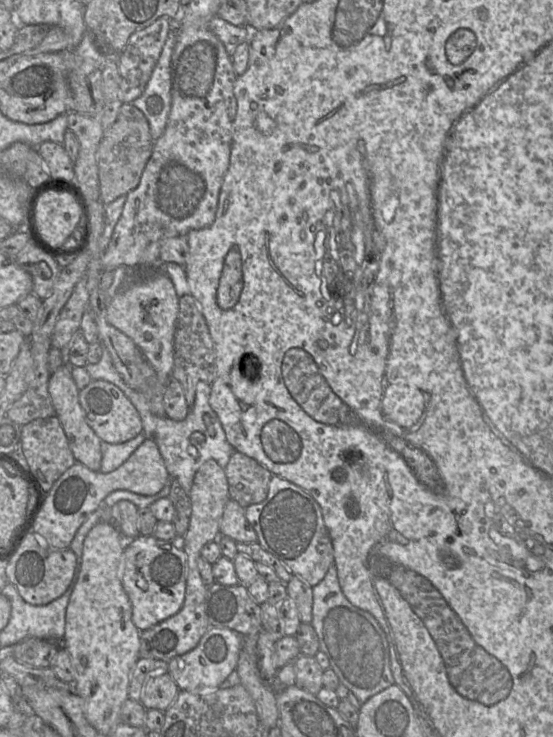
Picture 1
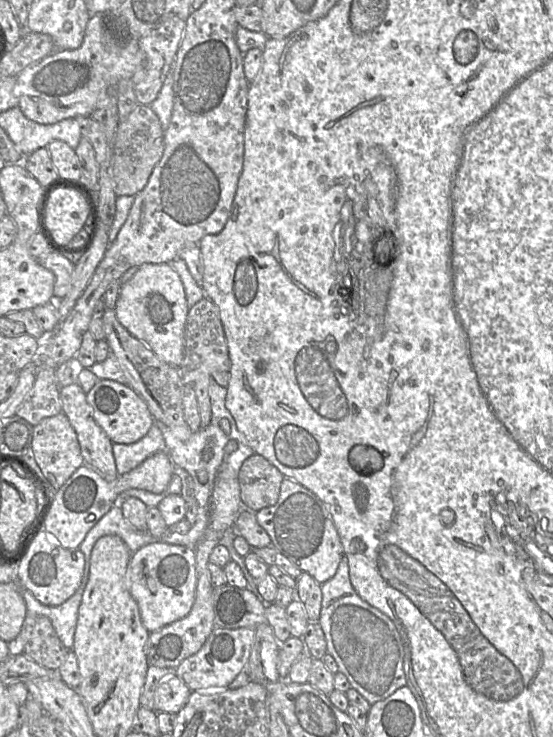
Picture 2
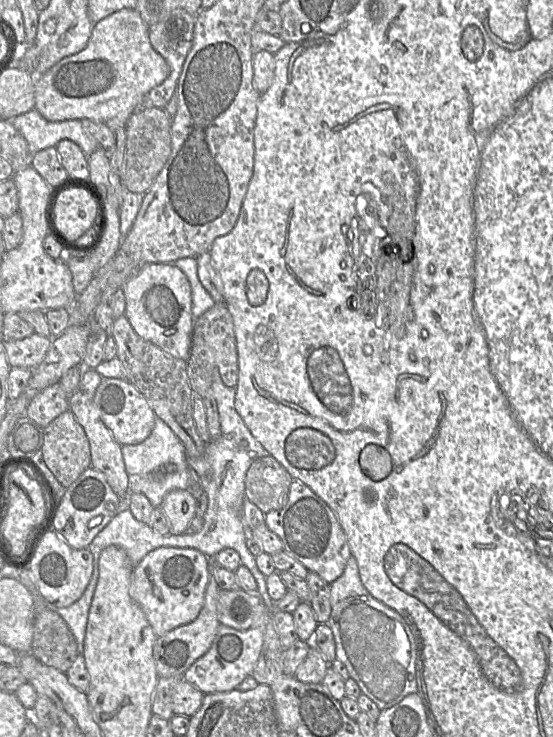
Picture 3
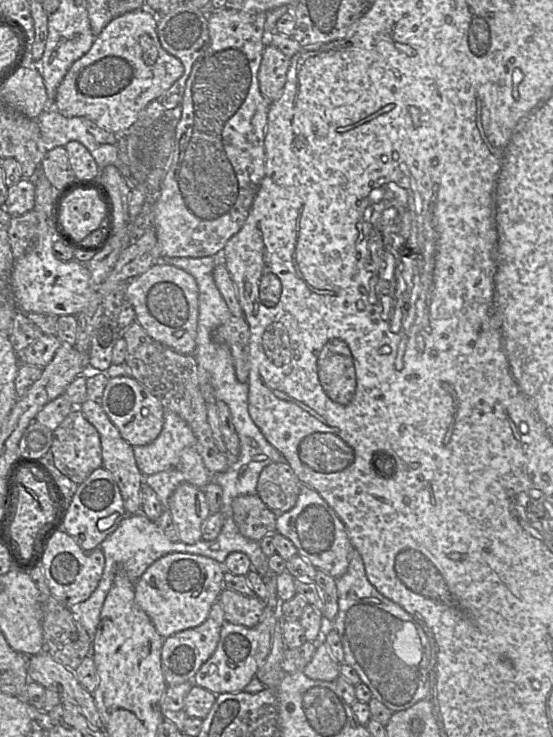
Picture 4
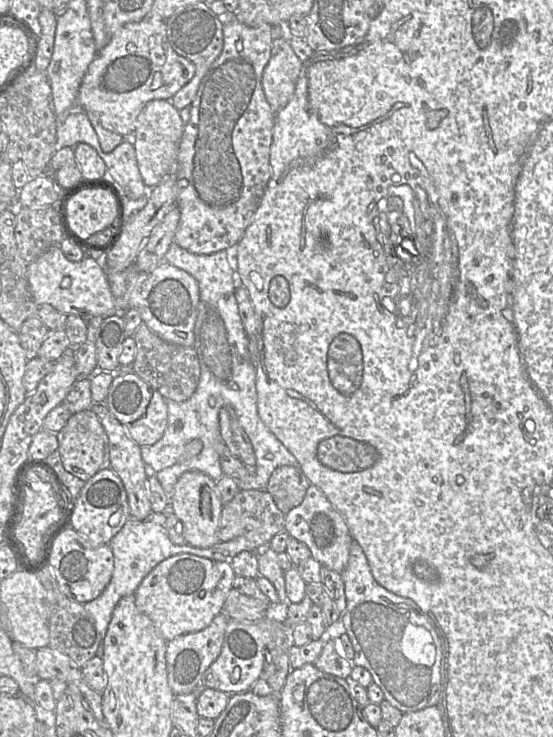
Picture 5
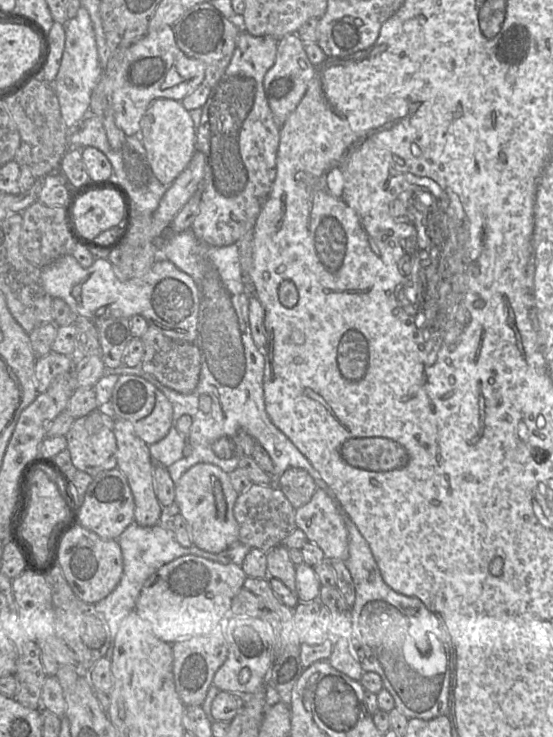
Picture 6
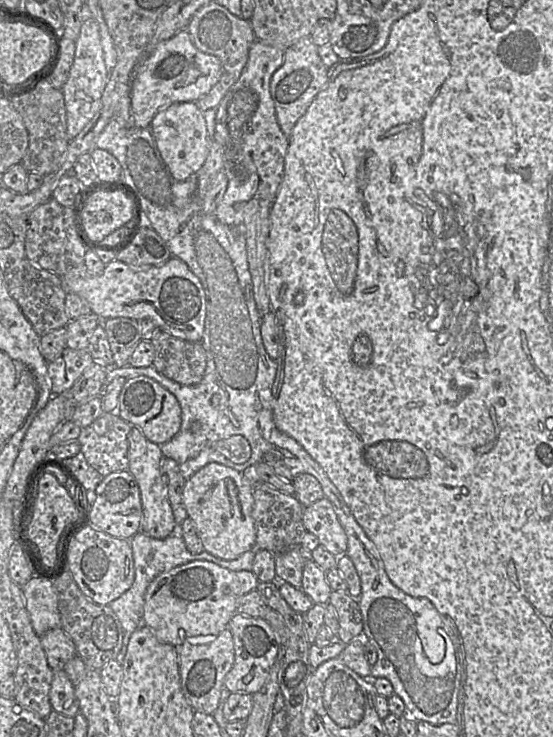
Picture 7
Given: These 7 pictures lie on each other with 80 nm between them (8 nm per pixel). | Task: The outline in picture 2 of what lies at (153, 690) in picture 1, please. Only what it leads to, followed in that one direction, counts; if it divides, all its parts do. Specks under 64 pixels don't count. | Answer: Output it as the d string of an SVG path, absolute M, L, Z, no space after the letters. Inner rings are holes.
M164 675L156 684L153 710L176 714L186 705L191 692L181 678Z

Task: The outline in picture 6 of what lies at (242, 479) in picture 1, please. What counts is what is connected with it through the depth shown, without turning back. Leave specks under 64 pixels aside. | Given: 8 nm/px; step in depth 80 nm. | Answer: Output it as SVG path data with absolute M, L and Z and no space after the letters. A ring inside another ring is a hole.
M289 468L275 478L277 486L295 509L307 504L318 486L311 475L301 468Z

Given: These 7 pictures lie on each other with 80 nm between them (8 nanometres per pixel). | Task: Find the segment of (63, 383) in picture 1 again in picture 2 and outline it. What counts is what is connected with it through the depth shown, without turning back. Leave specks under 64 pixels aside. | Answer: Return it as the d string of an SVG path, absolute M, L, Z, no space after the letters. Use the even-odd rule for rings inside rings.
M74 382L61 387L60 396L62 413L68 417L77 434L87 468L108 481L114 481L119 474L113 454L113 442L95 421L86 393Z

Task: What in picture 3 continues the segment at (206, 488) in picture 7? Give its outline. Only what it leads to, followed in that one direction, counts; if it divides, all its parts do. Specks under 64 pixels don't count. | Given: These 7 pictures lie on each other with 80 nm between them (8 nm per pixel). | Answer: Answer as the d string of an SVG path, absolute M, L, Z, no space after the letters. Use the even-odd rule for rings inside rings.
M176 489L168 493L160 508L171 525L172 533L182 535L196 517L197 507L197 500L189 491Z

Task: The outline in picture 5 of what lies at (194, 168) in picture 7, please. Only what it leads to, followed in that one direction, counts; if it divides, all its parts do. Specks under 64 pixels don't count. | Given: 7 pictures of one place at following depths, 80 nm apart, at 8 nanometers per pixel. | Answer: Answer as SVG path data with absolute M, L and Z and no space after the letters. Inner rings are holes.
M155 99L142 108L133 133L123 136L124 141L130 141L135 147L138 168L148 187L158 185L168 174L177 174L179 144L184 128L179 110L171 101Z

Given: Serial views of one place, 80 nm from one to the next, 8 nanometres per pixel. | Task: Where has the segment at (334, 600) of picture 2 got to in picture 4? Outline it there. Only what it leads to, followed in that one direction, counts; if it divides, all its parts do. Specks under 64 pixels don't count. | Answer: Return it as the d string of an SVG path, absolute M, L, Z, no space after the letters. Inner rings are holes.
M352 547L347 571L336 579L338 612L333 620L344 651L344 663L358 673L361 682L371 691L374 699L382 702L393 712L406 710L420 700L429 700L427 669L421 667L425 646L419 634L419 625L405 609L383 596L368 580L363 559Z

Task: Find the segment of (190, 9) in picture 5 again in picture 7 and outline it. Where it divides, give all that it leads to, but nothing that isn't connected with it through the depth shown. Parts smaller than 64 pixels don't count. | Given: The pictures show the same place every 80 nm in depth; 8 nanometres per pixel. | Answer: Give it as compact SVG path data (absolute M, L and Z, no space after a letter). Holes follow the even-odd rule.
M216 2L202 6L191 18L186 30L194 45L202 52L217 57L222 65L222 75L211 90L196 101L201 110L215 109L227 90L238 80L248 60L250 46L257 39L250 21L237 17Z

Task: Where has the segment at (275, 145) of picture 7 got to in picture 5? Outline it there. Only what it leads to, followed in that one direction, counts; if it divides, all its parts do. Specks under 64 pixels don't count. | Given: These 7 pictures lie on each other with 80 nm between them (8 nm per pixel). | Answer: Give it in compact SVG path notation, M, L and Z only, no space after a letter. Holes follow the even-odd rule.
M237 19L224 23L222 51L200 80L189 106L190 118L185 123L178 152L176 208L180 211L180 220L173 243L193 254L214 254L236 245L252 221L269 183L276 114L264 94L262 75L271 56L273 40L269 25L250 27Z

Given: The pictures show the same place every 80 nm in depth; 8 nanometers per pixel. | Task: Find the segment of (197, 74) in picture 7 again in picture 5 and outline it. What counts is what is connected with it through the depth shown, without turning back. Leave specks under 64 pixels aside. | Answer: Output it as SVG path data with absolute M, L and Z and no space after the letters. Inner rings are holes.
M144 18L139 22L127 23L109 38L108 43L97 52L80 84L77 105L84 111L96 112L102 126L110 131L130 135L142 108L151 100L170 100L195 75L196 67L187 58L179 55L170 45L165 20Z

